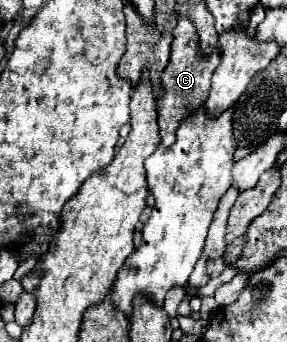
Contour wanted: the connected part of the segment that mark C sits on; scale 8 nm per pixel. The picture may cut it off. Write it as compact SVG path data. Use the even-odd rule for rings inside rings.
M179 17L177 25L173 29L171 57L161 75L163 85L161 85L161 95L157 101L163 147L171 147L171 143L175 143L175 131L177 131L179 123L183 121L183 117L189 115L189 111L197 109L207 99L209 89L211 89L211 75L221 61L219 49L213 49L213 55L209 55L209 59L201 59L201 51L197 51L197 39L199 39L199 35L197 35L193 23L189 23L189 19L185 19L185 17Z

